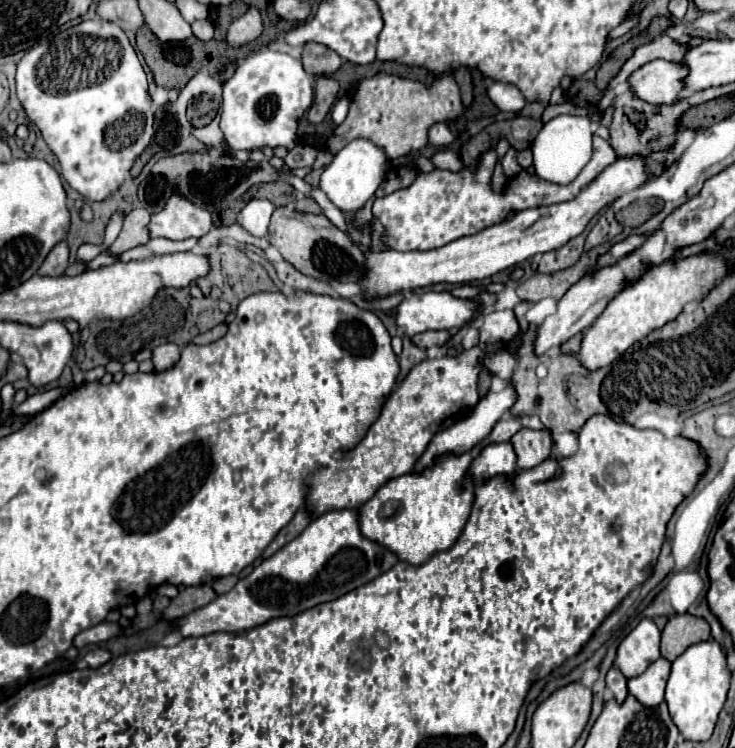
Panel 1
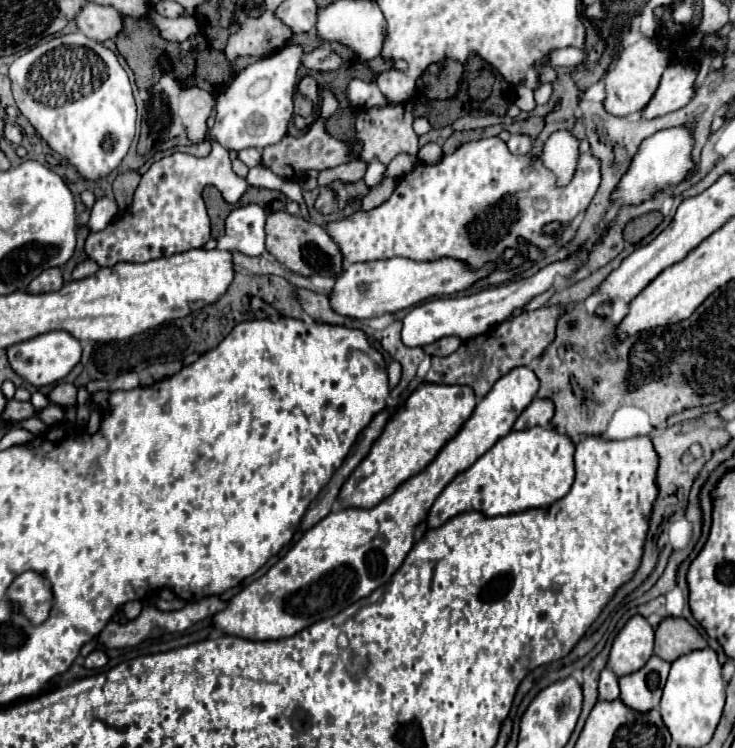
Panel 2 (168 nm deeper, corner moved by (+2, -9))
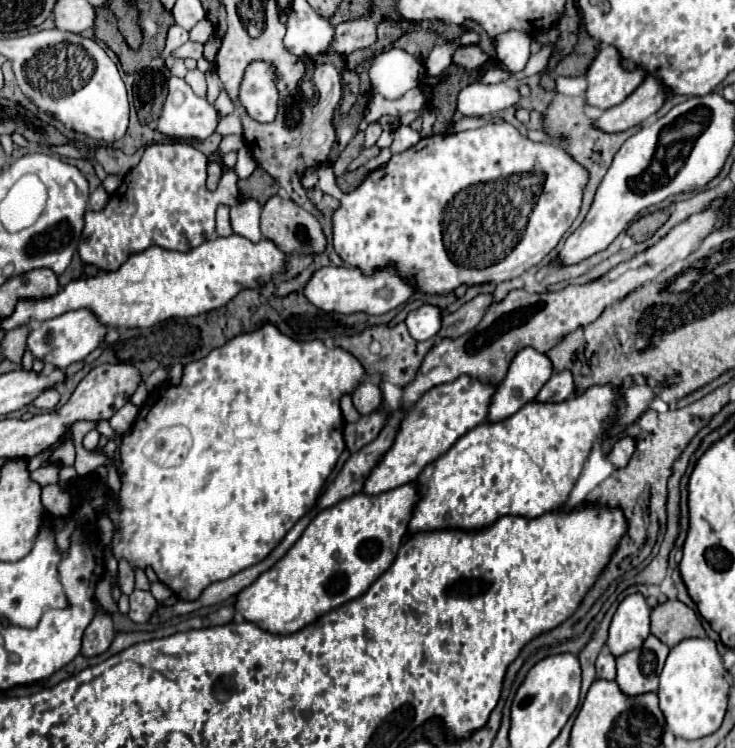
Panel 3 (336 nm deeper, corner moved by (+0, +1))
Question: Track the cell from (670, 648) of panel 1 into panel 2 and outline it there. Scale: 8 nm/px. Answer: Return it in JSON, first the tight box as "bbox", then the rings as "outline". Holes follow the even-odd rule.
{"bbox":[655,618,705,662],"outline":[[[665,618],[655,630],[655,654],[667,662],[705,646],[705,638],[685,618]]]}

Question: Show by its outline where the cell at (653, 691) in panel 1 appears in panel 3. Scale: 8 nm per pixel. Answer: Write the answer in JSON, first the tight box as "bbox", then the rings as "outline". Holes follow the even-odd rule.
{"bbox":[617,636,669,696],"outline":[[[655,636],[643,642],[643,648],[631,650],[617,658],[617,686],[627,696],[657,692],[659,676],[665,666],[669,648]]]}

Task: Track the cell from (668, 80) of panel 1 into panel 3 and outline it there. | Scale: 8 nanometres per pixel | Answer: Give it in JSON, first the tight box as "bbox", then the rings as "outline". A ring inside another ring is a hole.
{"bbox":[585,46,647,110],"outline":[[[601,46],[597,58],[587,70],[589,88],[585,98],[589,106],[603,110],[613,108],[633,94],[645,80],[647,72],[641,66],[627,70],[621,62],[621,52],[615,46]]]}

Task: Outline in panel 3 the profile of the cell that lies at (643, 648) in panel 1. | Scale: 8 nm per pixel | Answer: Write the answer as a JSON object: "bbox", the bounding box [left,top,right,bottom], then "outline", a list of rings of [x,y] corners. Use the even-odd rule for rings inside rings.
{"bbox":[607,594,651,658],"outline":[[[631,594],[619,604],[607,638],[607,646],[615,658],[643,646],[645,638],[651,634],[649,616],[651,608],[641,594]]]}

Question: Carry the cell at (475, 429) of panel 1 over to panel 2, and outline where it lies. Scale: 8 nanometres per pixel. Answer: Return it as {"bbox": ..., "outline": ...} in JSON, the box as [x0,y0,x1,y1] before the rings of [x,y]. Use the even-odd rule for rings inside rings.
{"bbox":[215,366,539,640],"outline":[[[527,366],[513,368],[499,378],[491,392],[477,404],[461,432],[443,446],[423,472],[403,482],[375,508],[345,508],[327,514],[317,526],[309,528],[301,540],[269,568],[269,572],[233,596],[227,608],[215,614],[215,626],[247,640],[281,640],[301,632],[313,622],[337,616],[353,602],[387,584],[403,564],[415,542],[417,526],[427,518],[427,512],[441,490],[499,438],[511,432],[513,422],[535,400],[537,390],[539,378]]]}

